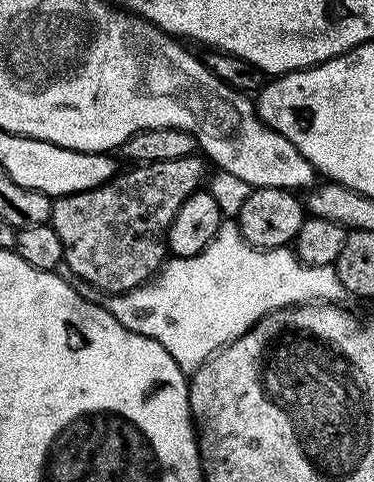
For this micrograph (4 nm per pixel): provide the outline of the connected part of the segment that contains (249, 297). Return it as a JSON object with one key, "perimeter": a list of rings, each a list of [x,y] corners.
{"perimeter":[[[224,219],[217,235],[213,235],[210,243],[197,255],[172,256],[146,285],[130,289],[128,293],[110,294],[106,298],[105,308],[113,315],[113,319],[117,319],[117,323],[129,331],[161,343],[161,347],[173,355],[177,367],[190,375],[218,350],[249,332],[265,315],[292,305],[339,303],[342,297],[345,297],[345,290],[332,266],[306,265],[287,247],[255,249],[239,234],[239,226],[234,220]]]}

